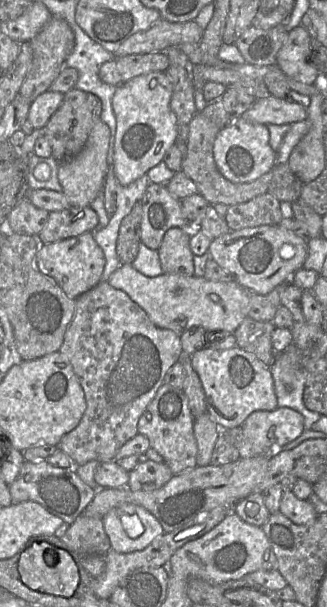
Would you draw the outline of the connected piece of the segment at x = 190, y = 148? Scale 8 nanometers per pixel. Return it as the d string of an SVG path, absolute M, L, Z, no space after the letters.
M197 113L189 127L186 150L182 160L181 172L188 176L197 186L198 193L210 204L225 204L227 206L244 203L259 195L268 193L268 186L273 177L273 169L248 183L234 183L226 179L217 168L214 160L214 142L221 128L213 121Z

